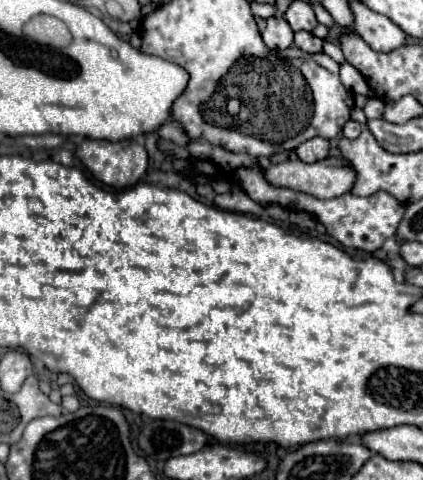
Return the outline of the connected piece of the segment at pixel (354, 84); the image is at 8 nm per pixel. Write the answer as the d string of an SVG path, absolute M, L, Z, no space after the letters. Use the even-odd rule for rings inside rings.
M342 63L342 65L340 65L340 81L342 81L342 85L344 85L348 91L352 91L352 93L358 93L358 95L364 95L364 97L368 97L368 93L370 93L366 79L364 79L362 73L360 73L356 67L352 67L350 63Z

